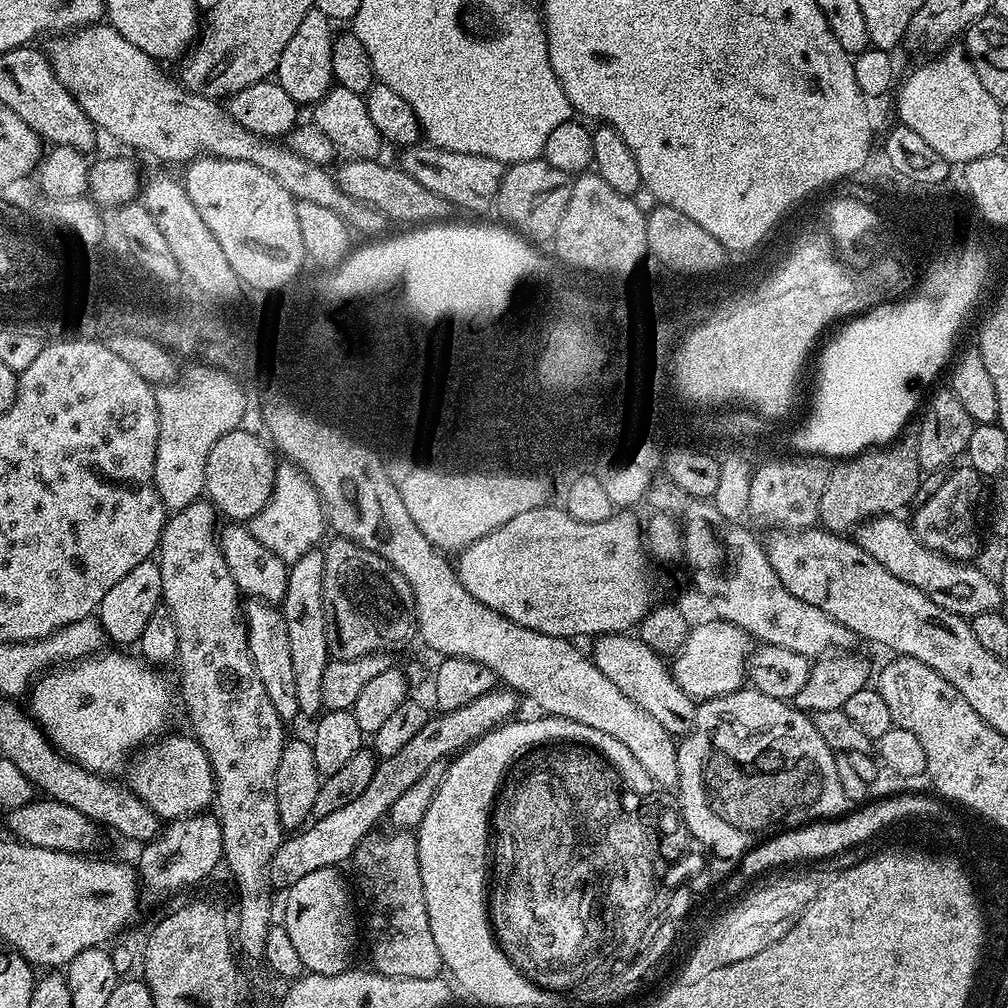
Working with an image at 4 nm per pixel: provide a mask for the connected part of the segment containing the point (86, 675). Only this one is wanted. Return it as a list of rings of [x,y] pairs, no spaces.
[[[101,650],[63,666],[53,667],[45,671],[30,688],[30,715],[43,728],[44,735],[52,741],[56,751],[97,774],[116,774],[112,772],[122,771],[124,763],[125,768],[129,763],[128,755],[136,747],[139,749],[159,737],[165,731],[163,728],[168,720],[168,703],[172,700],[167,678],[159,676],[156,673],[159,671],[149,661],[136,654],[127,656],[124,653],[127,651],[124,650],[108,651]]]

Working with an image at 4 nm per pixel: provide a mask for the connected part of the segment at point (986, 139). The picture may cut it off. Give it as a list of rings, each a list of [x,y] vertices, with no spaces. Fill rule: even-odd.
[[[948,46],[935,58],[928,58],[921,68],[916,68],[904,80],[904,85],[895,93],[896,112],[899,123],[910,126],[928,145],[942,158],[946,158],[949,165],[963,166],[974,158],[994,156],[1001,151],[1004,144],[1004,112],[1005,109],[990,93],[986,86],[978,79],[974,66],[968,60],[968,53],[960,46]]]

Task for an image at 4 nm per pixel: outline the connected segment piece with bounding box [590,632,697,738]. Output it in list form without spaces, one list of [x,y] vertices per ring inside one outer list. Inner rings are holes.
[[[610,632],[597,636],[591,641],[590,659],[596,663],[598,670],[634,702],[650,718],[662,725],[673,738],[683,738],[691,732],[696,717],[697,701],[686,695],[682,686],[672,676],[672,669],[665,657],[643,643],[639,635],[624,632]]]

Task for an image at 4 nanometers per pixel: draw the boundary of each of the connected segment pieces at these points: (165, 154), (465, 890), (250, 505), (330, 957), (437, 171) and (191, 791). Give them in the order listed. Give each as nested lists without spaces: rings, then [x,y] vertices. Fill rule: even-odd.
[[[111,25],[96,27],[94,36],[84,32],[70,37],[63,45],[54,45],[49,60],[55,76],[99,131],[104,130],[120,143],[162,162],[186,164],[202,155],[250,162],[266,170],[294,200],[315,202],[334,211],[357,233],[378,236],[388,226],[384,213],[350,198],[323,165],[304,159],[287,145],[246,130],[227,111],[218,111],[219,105],[213,99],[188,93],[173,77],[168,78],[158,69],[161,67],[157,61],[127,42]]]
[[[544,714],[539,718],[541,720],[516,718],[501,724],[493,732],[480,737],[475,744],[468,745],[448,764],[448,773],[438,786],[416,836],[422,890],[426,890],[426,900],[480,900],[480,880],[484,880],[484,808],[488,808],[488,796],[492,796],[492,788],[496,788],[496,776],[500,776],[500,768],[504,768],[504,764],[508,764],[508,760],[512,760],[520,748],[528,748],[528,744],[536,744],[536,740],[549,738],[592,740],[590,726],[582,726],[561,716]]]
[[[241,426],[222,434],[210,449],[210,458],[206,458],[204,492],[217,513],[236,520],[232,522],[250,522],[264,509],[272,497],[272,487],[278,475],[273,449],[246,428]]]
[[[339,867],[313,870],[286,888],[288,897],[284,900],[282,923],[296,947],[298,958],[302,958],[302,966],[308,972],[333,976],[347,972],[350,968],[348,959],[356,948],[358,920],[357,917],[356,920],[352,917],[354,896],[350,891],[349,881],[347,884],[340,877],[340,871]]]
[[[424,142],[405,147],[401,152],[404,153],[398,160],[400,169],[410,174],[414,182],[426,186],[426,190],[438,194],[438,198],[442,198],[450,206],[456,207],[457,204],[468,212],[484,212],[495,205],[498,186],[506,167],[502,161],[478,154],[462,154],[445,148],[434,148]]]
[[[191,735],[168,736],[157,739],[143,749],[144,757],[133,763],[131,791],[154,810],[161,821],[181,820],[184,816],[203,813],[213,803],[216,795],[216,777],[202,750],[202,746]]]

